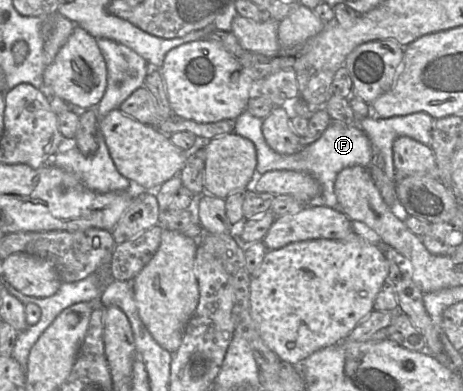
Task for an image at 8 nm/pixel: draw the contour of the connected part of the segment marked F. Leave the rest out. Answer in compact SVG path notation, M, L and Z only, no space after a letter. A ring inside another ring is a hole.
M244 111L235 120L234 133L251 140L256 148L256 175L272 170L291 170L310 174L321 185L320 198L313 199L308 205L326 205L335 208L338 205L334 187L338 173L346 167L359 165L369 168L372 159L372 145L366 133L356 125L347 125L341 121L331 121L330 125L314 143L306 145L297 153L282 155L267 144L262 134L262 119Z

